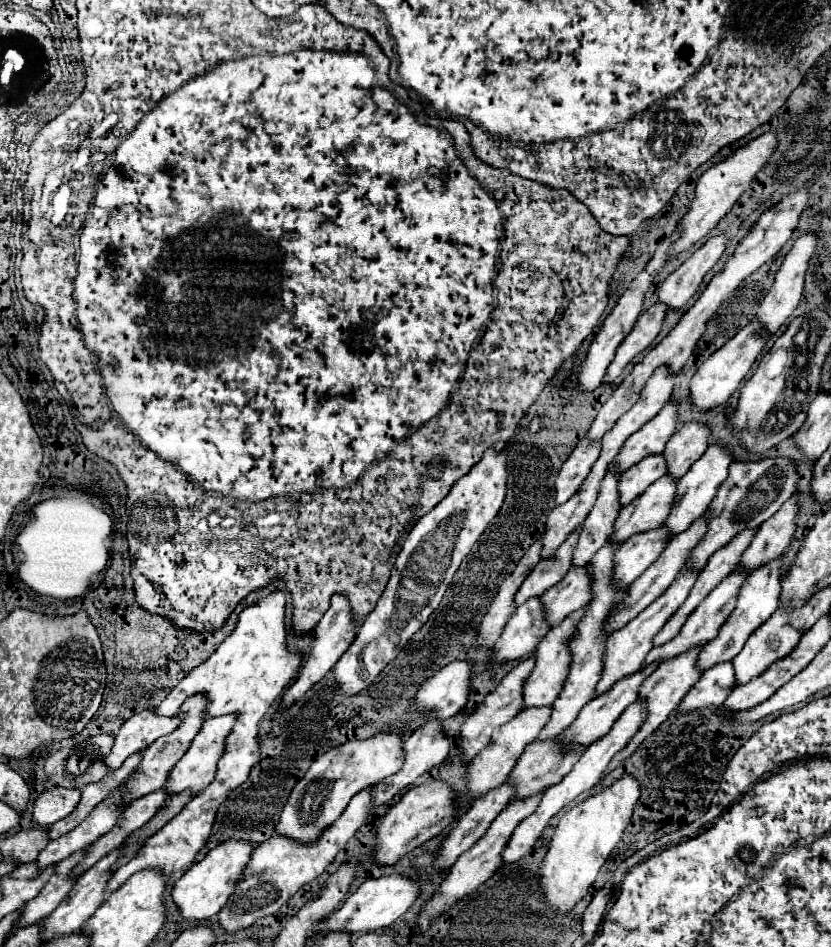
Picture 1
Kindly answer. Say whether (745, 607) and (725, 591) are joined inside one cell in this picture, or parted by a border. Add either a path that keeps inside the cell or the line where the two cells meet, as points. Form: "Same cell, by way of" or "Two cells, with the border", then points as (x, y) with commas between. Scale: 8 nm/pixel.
Two cells, with the border (702, 647), (714, 641), (720, 626), (726, 622), (731, 611), (734, 610), (739, 587), (742, 587), (749, 573)

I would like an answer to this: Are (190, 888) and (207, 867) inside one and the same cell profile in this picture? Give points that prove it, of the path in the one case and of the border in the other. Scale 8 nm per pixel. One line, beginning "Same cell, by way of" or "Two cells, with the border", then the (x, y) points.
Same cell, by way of (197, 877)

